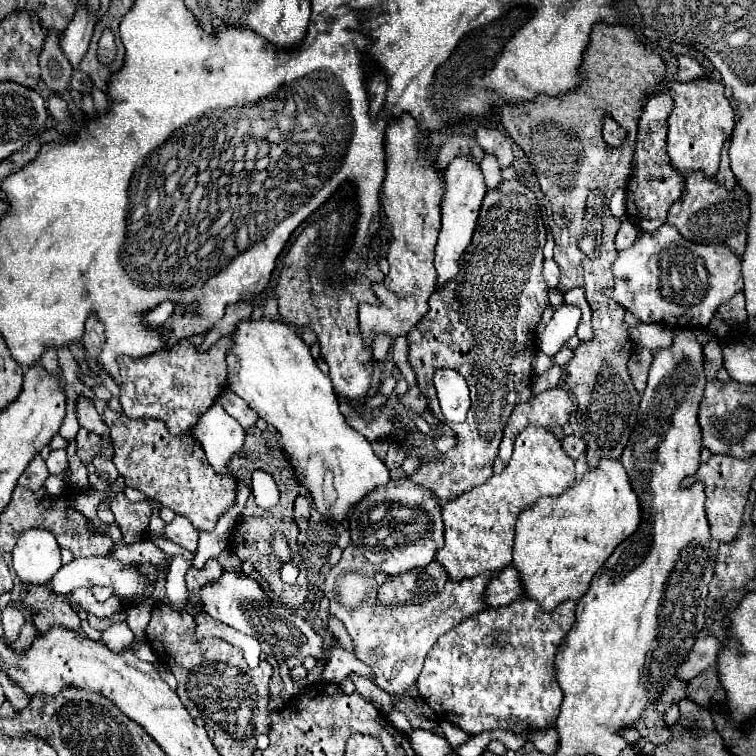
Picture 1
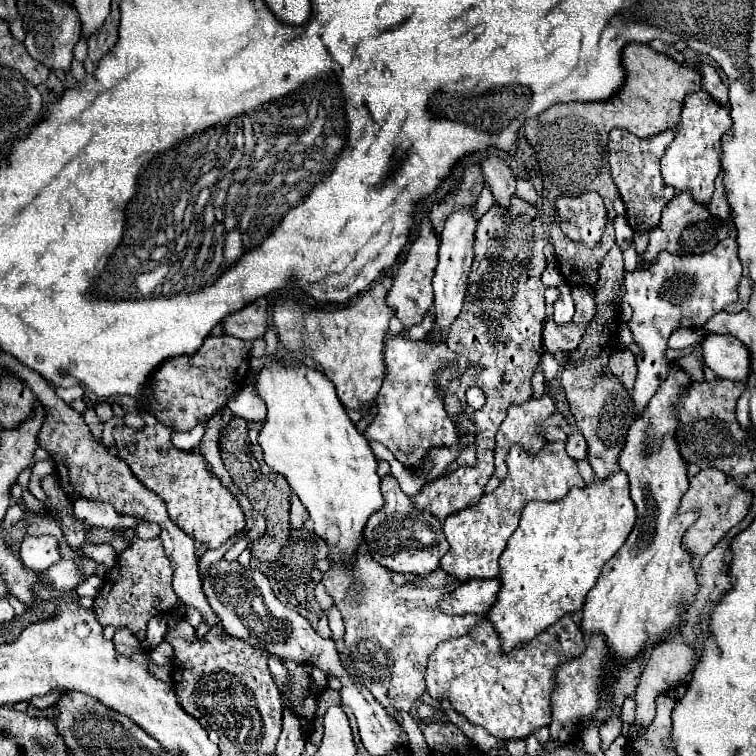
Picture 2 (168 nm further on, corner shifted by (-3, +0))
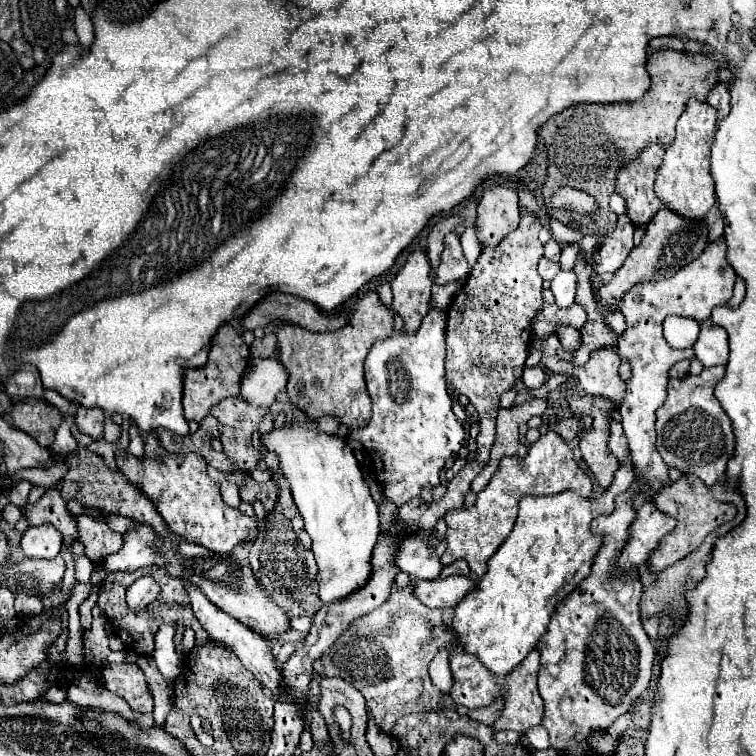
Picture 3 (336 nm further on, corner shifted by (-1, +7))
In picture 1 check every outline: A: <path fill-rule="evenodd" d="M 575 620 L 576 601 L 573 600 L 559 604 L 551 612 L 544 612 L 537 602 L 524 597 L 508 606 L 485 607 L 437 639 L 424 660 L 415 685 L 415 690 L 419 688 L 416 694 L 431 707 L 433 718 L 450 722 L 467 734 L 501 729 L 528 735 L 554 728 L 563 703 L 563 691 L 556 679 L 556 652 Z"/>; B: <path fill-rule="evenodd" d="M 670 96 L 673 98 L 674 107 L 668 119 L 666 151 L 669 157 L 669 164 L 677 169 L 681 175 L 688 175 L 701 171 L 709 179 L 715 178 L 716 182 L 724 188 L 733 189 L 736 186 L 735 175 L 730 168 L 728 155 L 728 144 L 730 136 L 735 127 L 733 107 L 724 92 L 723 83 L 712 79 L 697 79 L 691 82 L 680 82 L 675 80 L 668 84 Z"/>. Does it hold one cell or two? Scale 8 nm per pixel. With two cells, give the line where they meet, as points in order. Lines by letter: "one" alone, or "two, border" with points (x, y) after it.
A: one
B: two, border (729, 141), (722, 146), (718, 168), (714, 177)

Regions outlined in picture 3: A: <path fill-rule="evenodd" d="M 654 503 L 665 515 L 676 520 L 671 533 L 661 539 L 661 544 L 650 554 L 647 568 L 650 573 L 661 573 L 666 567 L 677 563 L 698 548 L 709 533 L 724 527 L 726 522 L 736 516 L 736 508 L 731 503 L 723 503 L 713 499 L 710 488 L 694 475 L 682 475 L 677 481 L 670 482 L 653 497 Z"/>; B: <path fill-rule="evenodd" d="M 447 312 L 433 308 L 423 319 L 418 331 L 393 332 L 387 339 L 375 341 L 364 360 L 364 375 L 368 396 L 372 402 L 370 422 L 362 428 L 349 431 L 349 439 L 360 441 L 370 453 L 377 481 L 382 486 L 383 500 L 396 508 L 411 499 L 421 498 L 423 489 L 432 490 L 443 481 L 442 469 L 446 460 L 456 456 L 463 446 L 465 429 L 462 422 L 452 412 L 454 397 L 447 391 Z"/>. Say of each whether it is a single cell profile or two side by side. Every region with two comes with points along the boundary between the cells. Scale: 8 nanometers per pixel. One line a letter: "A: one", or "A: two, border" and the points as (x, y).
A: one
B: one

